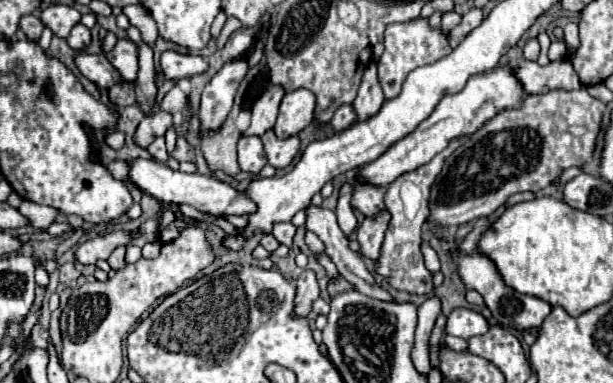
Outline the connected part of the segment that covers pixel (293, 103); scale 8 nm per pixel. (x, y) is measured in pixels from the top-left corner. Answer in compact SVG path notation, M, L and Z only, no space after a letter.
M296 89L284 95L280 103L278 121L274 125L274 133L278 139L286 139L292 135L298 135L302 129L306 129L312 123L314 113L314 95L308 89Z

